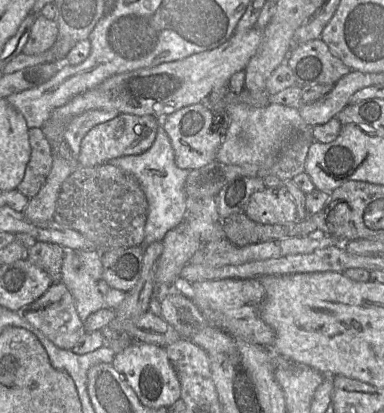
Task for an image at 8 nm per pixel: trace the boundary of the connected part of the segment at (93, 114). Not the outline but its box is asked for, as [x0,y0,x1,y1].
[64,110,120,157]

